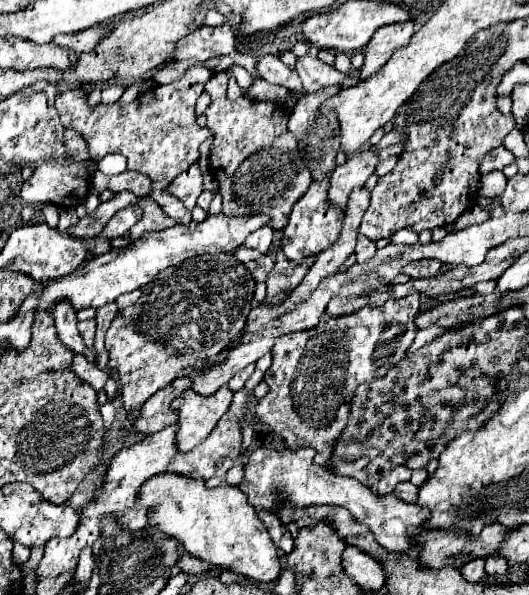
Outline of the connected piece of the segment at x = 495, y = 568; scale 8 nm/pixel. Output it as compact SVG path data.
M488 557L486 559L486 573L488 575L504 575L504 573L508 573L508 561L504 557Z

